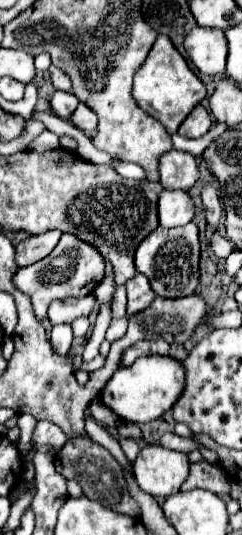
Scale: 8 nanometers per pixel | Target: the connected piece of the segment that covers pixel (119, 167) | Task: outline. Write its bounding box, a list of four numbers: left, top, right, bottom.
[111,158,145,180]

